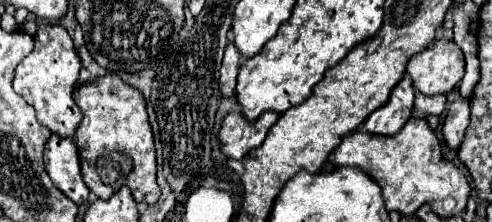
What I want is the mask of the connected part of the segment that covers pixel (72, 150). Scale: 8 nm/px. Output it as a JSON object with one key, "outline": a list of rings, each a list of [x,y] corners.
{"outline":[[[56,134],[50,136],[44,150],[46,172],[52,182],[76,204],[88,202],[88,186],[84,184],[80,172],[80,156],[76,152],[76,144],[72,138],[60,138]]]}

